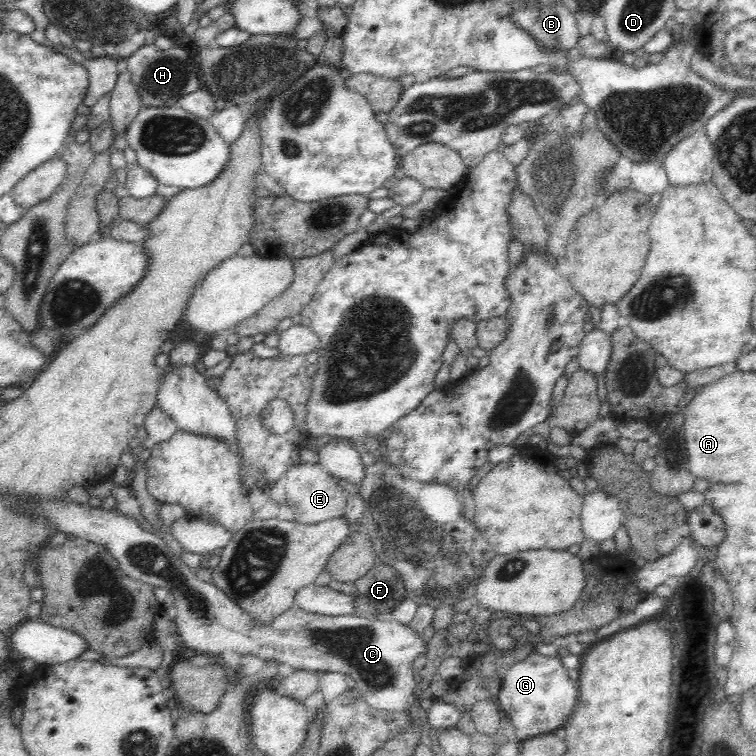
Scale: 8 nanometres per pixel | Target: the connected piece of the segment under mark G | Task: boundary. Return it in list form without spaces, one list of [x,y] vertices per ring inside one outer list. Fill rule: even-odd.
[[[535,651],[508,668],[499,690],[498,703],[502,715],[514,725],[518,742],[556,731],[574,712],[579,692],[567,671],[558,657],[540,655]]]

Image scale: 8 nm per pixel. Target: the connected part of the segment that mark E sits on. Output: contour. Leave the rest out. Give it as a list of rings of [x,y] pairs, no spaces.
[[[319,463],[294,464],[288,467],[285,475],[286,501],[294,512],[296,522],[309,525],[343,516],[348,495]]]

